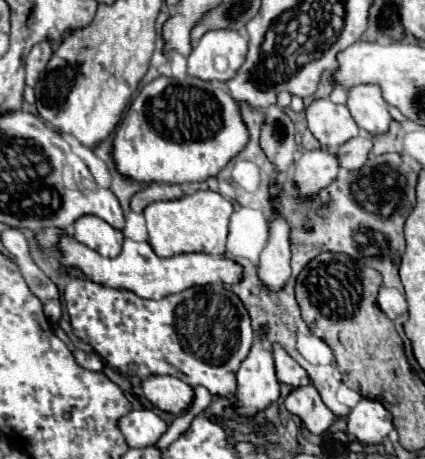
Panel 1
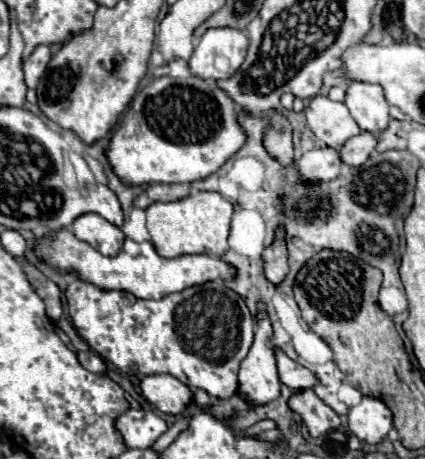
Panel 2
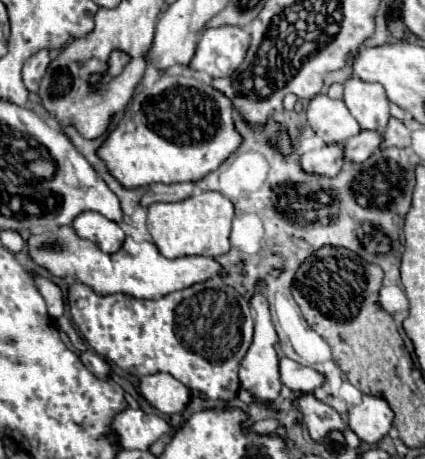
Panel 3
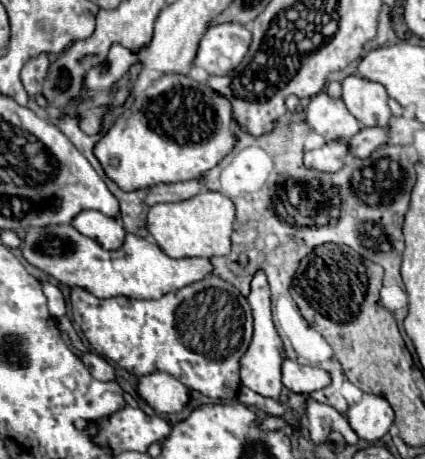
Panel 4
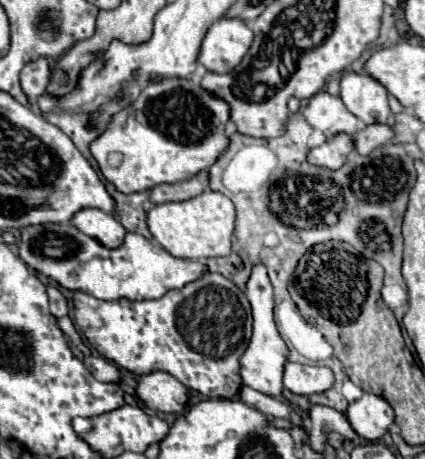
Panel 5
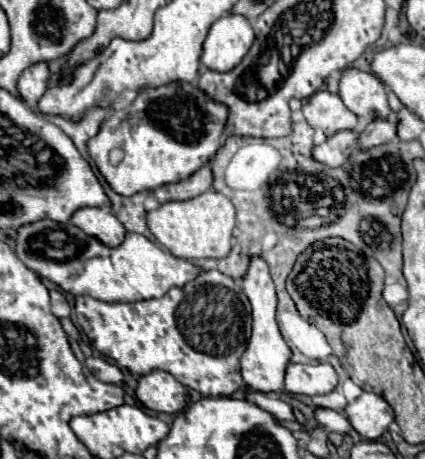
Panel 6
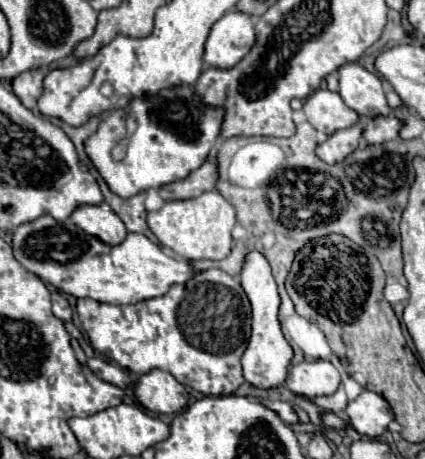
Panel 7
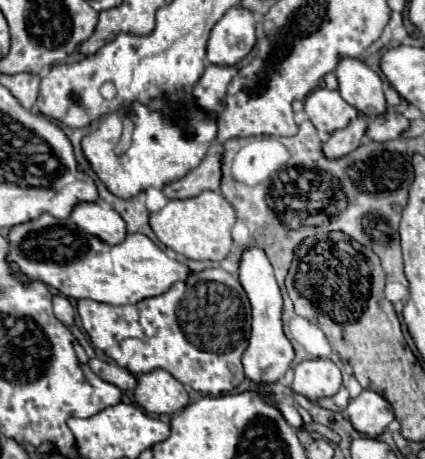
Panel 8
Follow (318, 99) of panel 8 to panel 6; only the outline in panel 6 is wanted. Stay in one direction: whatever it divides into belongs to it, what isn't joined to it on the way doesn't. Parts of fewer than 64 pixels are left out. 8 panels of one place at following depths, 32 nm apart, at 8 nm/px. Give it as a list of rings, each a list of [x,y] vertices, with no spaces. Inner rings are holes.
[[[320,90],[308,98],[302,106],[304,118],[312,128],[322,130],[328,138],[340,130],[356,130],[358,118],[350,112],[338,94],[330,94],[328,90]]]

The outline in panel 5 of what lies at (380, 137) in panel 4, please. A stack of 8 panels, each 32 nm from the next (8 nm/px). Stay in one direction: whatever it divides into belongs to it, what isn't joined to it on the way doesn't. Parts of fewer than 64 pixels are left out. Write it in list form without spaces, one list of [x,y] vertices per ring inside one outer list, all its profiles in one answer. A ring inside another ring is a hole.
[[[370,124],[364,126],[354,138],[354,148],[360,156],[368,156],[368,152],[372,152],[374,148],[388,144],[392,140],[392,128],[390,124]]]

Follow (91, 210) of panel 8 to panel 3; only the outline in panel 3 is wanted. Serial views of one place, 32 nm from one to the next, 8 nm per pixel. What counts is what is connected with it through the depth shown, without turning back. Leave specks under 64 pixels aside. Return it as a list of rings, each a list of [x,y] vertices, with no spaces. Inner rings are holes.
[[[82,212],[72,222],[72,228],[80,238],[90,240],[102,252],[108,252],[108,254],[118,252],[126,238],[126,234],[122,232],[122,228],[116,222],[110,222],[108,218],[100,216],[98,212]]]

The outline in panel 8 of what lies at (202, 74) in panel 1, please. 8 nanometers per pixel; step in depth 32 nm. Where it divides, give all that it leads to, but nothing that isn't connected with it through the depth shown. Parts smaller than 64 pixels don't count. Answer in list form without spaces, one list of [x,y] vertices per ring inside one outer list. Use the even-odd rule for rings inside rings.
[[[234,6],[212,28],[206,44],[206,60],[220,66],[238,64],[254,44],[254,14]]]

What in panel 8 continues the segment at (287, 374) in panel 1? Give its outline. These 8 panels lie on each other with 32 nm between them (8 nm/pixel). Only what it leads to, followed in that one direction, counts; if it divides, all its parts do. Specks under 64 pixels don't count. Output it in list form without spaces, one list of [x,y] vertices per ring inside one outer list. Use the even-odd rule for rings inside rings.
[[[304,360],[294,368],[290,388],[308,400],[334,396],[342,386],[342,374],[332,360]]]

